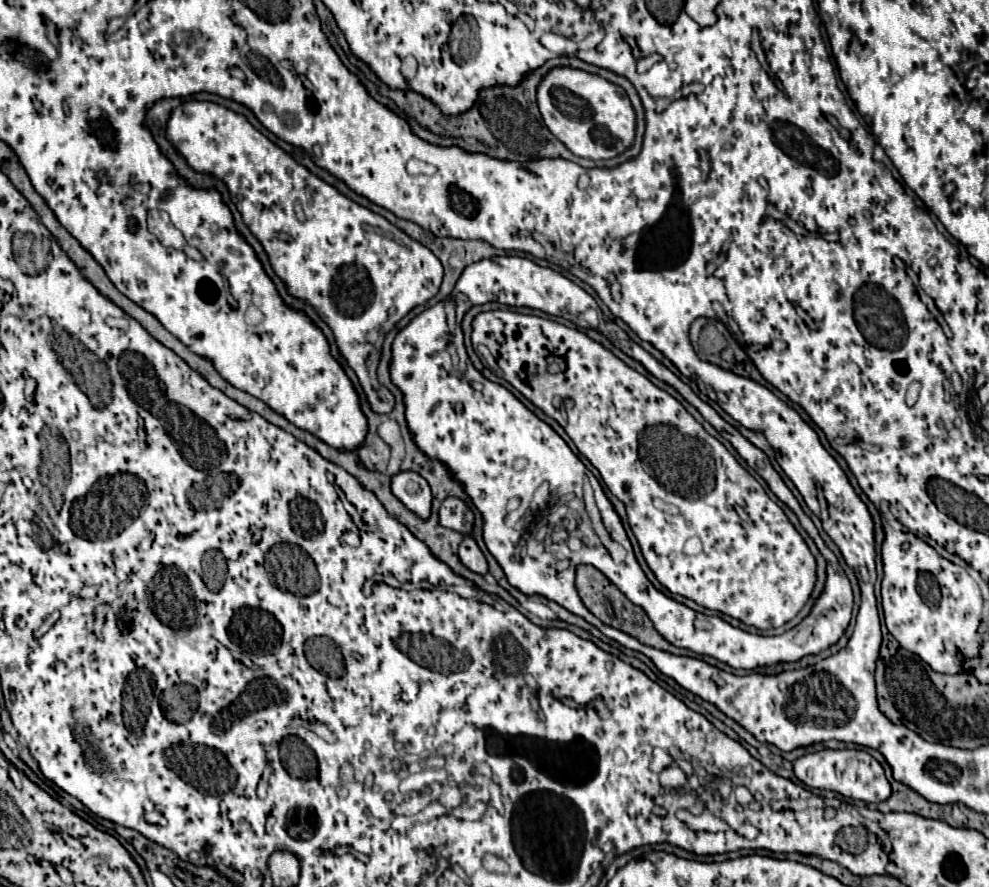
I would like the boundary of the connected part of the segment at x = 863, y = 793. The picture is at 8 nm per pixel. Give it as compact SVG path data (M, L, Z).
M822 749L816 753L806 753L794 761L794 775L808 787L836 791L844 797L860 799L866 803L880 803L892 795L884 767L862 749Z

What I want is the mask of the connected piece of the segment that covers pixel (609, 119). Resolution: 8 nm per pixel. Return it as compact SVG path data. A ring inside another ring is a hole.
M560 67L550 71L538 87L538 107L548 129L574 155L584 159L612 159L634 145L636 113L634 107L614 83L580 69Z

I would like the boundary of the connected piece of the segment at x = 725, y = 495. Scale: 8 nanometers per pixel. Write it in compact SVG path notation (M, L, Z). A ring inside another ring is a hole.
M486 311L474 319L472 329L474 347L484 343L492 351L504 371L504 379L564 427L578 451L600 471L606 487L626 505L642 555L670 593L684 595L702 607L740 619L756 629L782 627L796 617L816 583L816 561L810 549L762 485L718 439L704 431L680 401L630 369L582 331L552 319L514 311ZM552 361L560 367L556 375L548 371ZM566 397L574 399L574 409L570 411L562 405ZM664 487L678 487L678 495Z

